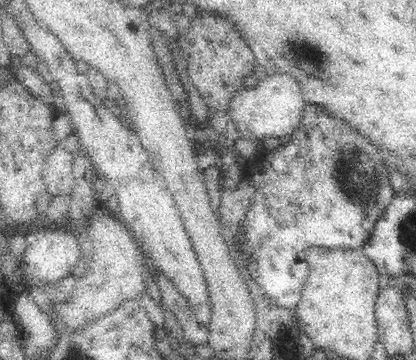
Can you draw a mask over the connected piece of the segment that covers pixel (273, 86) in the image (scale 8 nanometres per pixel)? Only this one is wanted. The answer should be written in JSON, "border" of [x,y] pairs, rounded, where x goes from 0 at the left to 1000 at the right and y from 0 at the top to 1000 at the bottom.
{"border":[[[627,206],[615,231],[591,236],[555,272],[536,325],[560,333],[575,361],[575,383],[627,389],[666,378],[683,392],[719,356],[728,339],[728,317],[743,300],[724,236],[709,217],[651,217]]]}

